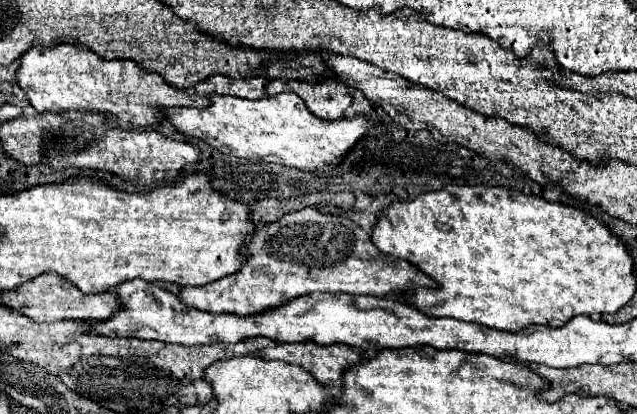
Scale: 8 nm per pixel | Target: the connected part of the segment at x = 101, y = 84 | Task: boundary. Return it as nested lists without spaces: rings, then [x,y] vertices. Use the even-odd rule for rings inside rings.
[[[62,43],[56,47],[32,47],[20,57],[20,69],[16,71],[18,85],[26,91],[32,107],[38,113],[64,113],[64,111],[92,111],[108,113],[118,119],[120,129],[144,129],[158,127],[166,117],[160,107],[210,107],[210,99],[174,89],[166,85],[158,75],[146,73],[134,61],[106,61],[86,47],[74,47]]]

